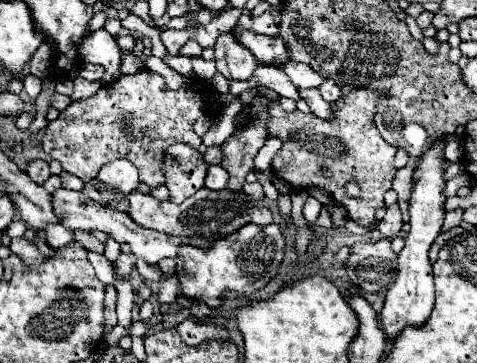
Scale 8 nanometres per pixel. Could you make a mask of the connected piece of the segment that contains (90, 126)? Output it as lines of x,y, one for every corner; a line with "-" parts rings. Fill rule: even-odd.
140,71
136,75
122,75
110,85
88,99
74,101
68,109
60,111
58,119
50,121
42,135
42,149
62,163
66,173
80,177
84,183
98,175
100,167
116,157
130,159
140,171
140,181
148,187
164,183
160,159
168,145
182,141
200,147
202,139
192,131
194,121
202,115
202,95
190,95
190,89
180,87
166,91
166,81
154,71
-
142,133
152,137
150,149
140,147

